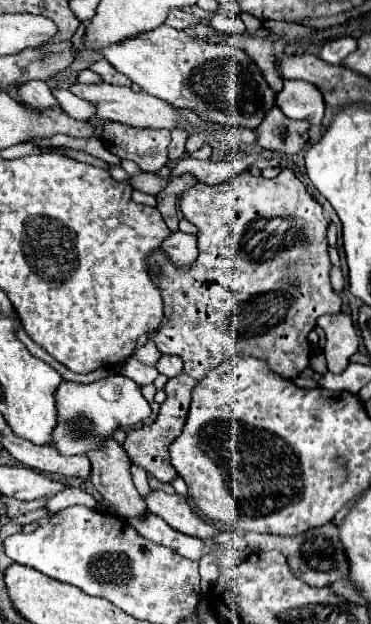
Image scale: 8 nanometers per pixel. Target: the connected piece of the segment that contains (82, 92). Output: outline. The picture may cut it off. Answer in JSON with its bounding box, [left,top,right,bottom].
[69,83,215,153]

